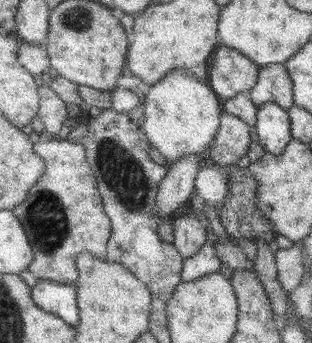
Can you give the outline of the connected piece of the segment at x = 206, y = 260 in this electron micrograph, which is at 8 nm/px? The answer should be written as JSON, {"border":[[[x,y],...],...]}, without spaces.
{"border":[[[209,239],[192,257],[183,260],[182,282],[194,282],[203,276],[218,272],[221,261]]]}

